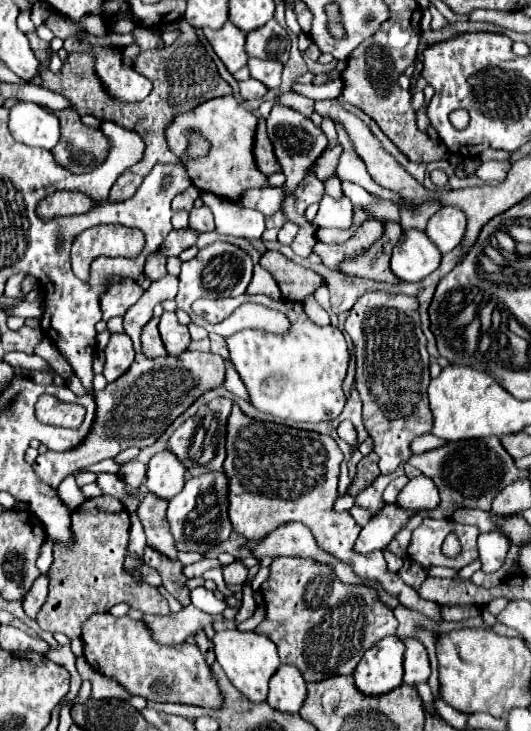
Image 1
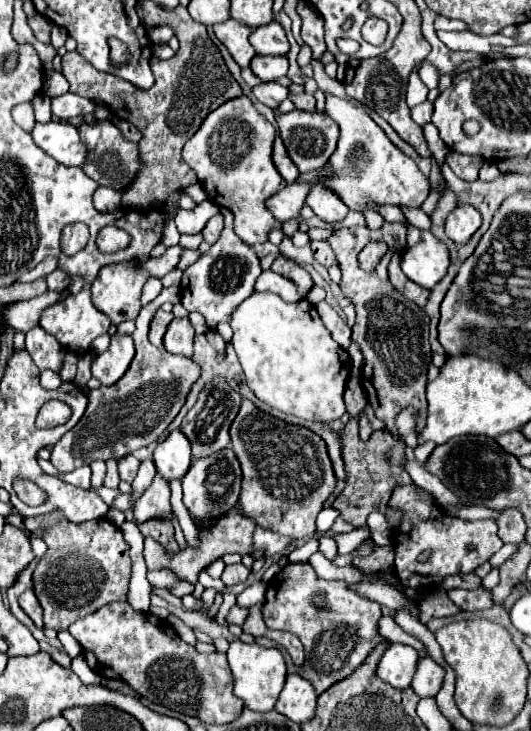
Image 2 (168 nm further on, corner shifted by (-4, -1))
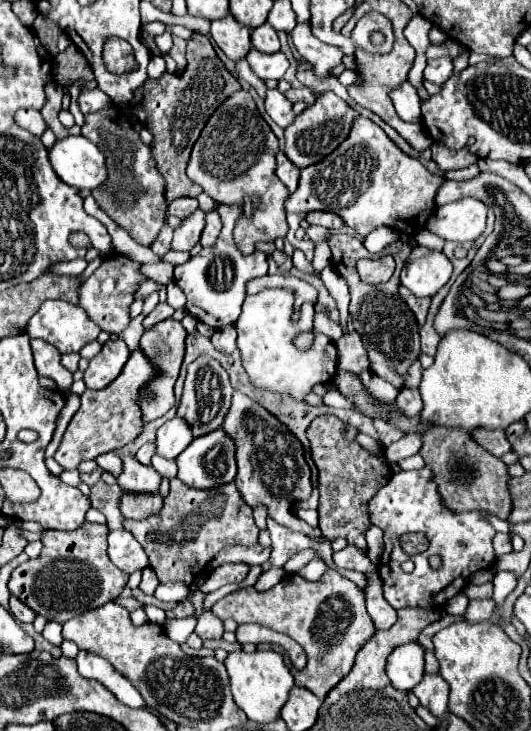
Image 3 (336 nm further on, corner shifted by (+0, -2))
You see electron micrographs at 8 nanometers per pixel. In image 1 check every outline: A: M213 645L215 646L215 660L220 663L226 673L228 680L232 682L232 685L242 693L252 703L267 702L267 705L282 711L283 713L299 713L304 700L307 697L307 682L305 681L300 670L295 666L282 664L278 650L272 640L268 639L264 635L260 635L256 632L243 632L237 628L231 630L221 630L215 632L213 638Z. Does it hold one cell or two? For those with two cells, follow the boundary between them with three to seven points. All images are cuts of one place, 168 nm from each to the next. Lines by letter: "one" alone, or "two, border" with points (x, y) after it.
A: two, border (282, 664), (269, 679), (267, 701)

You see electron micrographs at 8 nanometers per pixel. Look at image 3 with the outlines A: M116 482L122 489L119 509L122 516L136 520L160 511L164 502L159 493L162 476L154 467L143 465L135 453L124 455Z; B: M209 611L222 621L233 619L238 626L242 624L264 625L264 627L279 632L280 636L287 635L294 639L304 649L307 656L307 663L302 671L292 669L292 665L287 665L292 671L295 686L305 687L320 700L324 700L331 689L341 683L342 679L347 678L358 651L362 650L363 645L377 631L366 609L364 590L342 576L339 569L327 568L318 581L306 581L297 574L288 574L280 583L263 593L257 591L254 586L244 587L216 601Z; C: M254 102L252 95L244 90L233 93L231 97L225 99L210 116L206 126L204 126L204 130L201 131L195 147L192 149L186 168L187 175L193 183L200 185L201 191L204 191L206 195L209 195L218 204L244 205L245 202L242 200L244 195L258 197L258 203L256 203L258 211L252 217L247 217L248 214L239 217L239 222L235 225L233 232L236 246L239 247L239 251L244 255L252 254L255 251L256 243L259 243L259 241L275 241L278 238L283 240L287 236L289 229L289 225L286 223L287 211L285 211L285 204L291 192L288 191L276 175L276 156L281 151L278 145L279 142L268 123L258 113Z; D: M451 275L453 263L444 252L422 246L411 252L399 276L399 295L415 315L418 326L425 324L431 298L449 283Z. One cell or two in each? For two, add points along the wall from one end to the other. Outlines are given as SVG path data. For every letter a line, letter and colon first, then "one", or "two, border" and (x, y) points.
A: two, border (122, 490), (140, 491), (158, 492)
B: one
C: one
D: two, border (401, 286), (407, 288), (417, 297), (430, 298)

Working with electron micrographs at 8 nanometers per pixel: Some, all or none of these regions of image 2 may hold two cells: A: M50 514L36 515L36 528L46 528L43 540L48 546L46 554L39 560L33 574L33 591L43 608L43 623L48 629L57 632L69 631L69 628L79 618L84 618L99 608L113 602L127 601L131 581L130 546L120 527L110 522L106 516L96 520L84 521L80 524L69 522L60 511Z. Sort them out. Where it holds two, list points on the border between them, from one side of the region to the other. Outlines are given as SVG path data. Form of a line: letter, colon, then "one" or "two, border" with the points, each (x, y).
A: one

